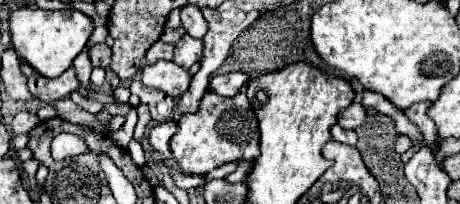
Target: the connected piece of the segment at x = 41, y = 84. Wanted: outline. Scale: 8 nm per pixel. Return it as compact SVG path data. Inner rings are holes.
M22 61L20 67L22 67L22 73L28 77L28 87L30 87L32 95L38 97L38 99L42 99L42 101L58 101L58 99L64 99L66 95L70 95L78 87L78 79L74 75L74 67L66 69L56 79L40 77L40 73L36 73L26 61Z

